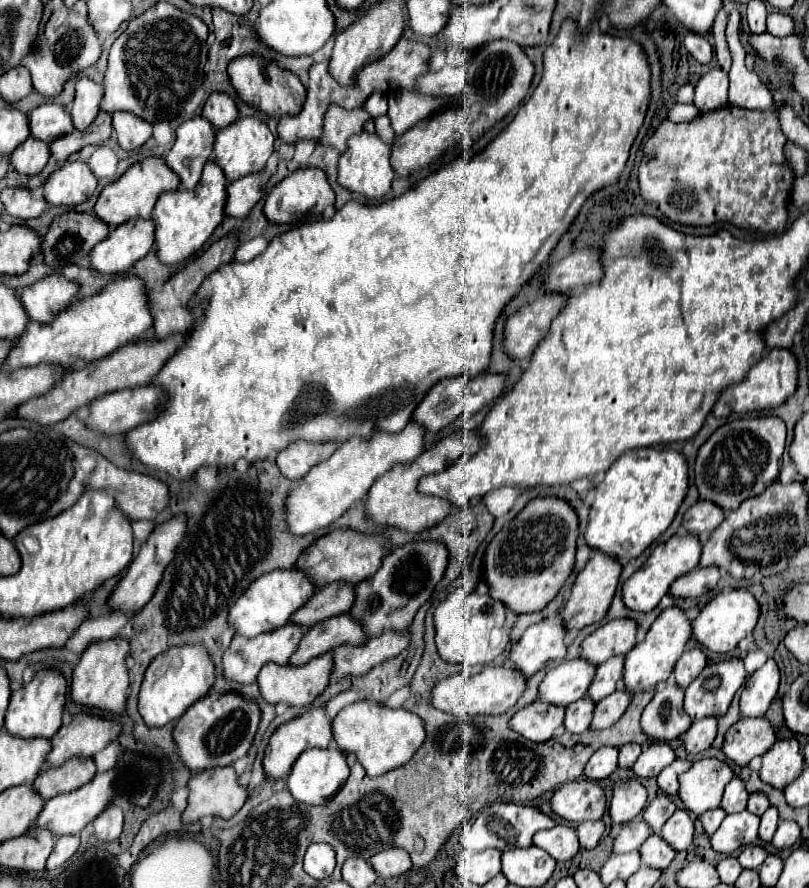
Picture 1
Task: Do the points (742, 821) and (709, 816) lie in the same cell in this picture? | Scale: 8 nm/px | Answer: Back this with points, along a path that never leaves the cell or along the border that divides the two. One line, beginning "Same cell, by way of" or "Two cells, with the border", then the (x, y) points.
Two cells, with the border (711, 837), (712, 834), (714, 834), (714, 832), (718, 830), (720, 824), (722, 823), (722, 820), (724, 820), (727, 814)

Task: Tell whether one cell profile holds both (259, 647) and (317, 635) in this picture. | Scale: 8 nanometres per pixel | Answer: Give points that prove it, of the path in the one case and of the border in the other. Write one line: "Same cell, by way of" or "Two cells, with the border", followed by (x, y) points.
Two cells, with the border (289, 663), (290, 658), (298, 649), (298, 646), (300, 645), (302, 638), (305, 638), (305, 635), (308, 633), (309, 629)

